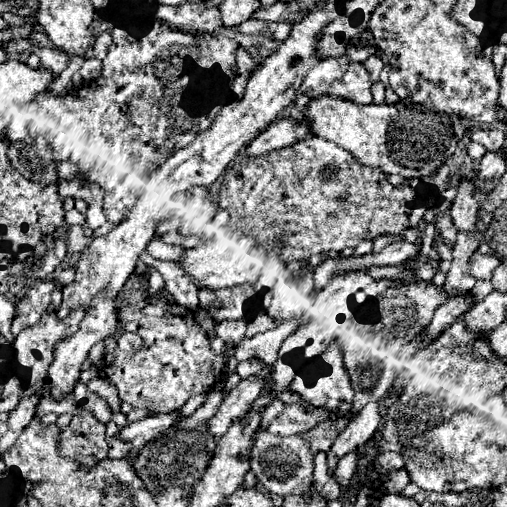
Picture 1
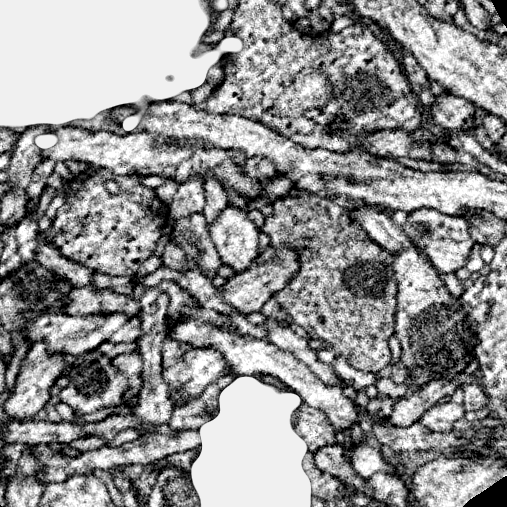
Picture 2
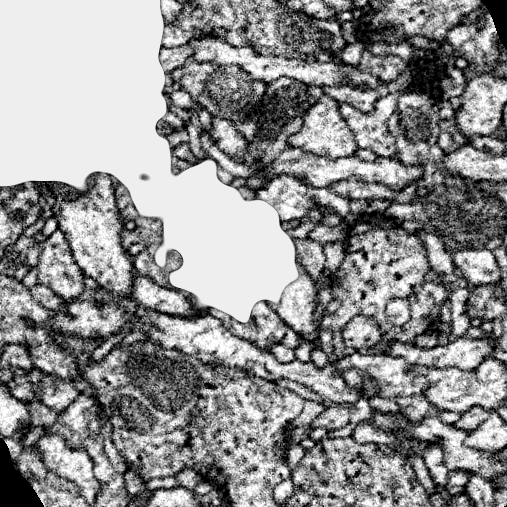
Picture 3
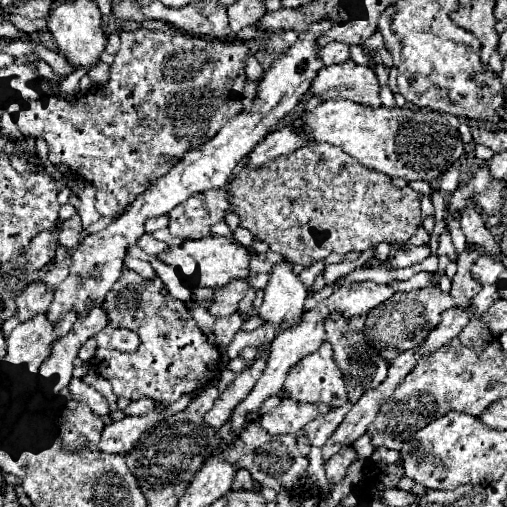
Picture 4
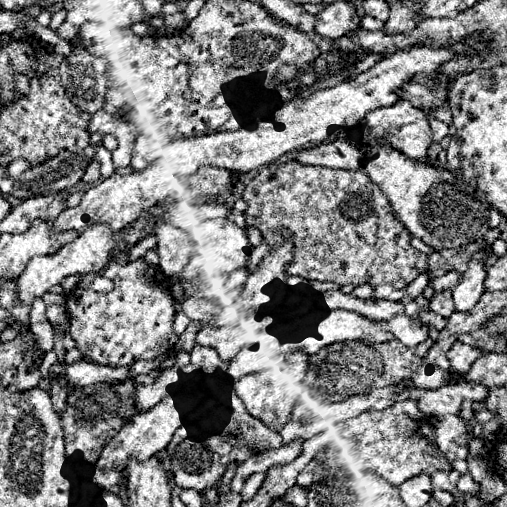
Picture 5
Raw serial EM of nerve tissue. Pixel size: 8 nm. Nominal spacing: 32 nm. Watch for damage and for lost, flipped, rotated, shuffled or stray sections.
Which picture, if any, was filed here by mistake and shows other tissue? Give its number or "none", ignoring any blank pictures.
none

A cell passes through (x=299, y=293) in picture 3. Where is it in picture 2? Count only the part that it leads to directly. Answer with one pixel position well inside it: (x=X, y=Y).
(x=234, y=235)

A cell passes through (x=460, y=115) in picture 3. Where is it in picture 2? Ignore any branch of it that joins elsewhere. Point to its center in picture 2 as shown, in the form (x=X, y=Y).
(x=40, y=371)

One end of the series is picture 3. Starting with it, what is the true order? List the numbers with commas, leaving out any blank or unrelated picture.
3, 4, 1, 5, 2

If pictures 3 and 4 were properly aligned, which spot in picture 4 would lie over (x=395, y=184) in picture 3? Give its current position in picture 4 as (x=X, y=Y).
(x=234, y=410)

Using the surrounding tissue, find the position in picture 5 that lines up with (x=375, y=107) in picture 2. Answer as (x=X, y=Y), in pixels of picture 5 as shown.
(x=269, y=59)

